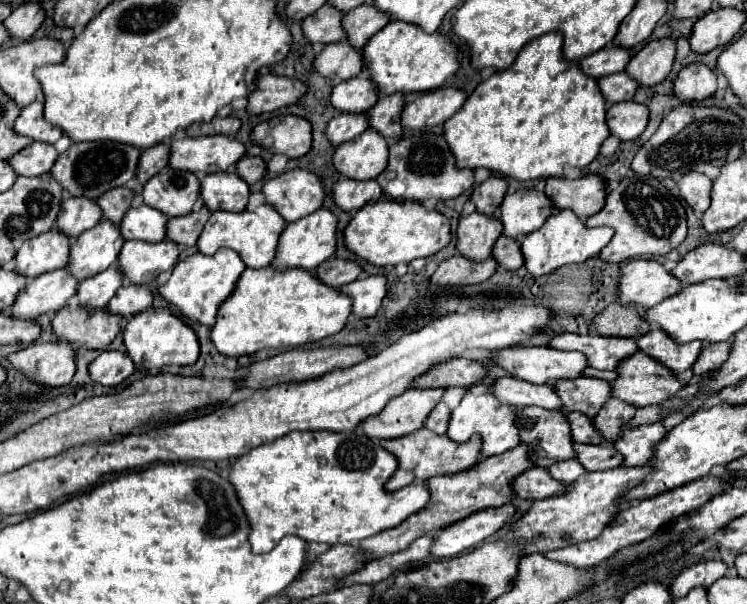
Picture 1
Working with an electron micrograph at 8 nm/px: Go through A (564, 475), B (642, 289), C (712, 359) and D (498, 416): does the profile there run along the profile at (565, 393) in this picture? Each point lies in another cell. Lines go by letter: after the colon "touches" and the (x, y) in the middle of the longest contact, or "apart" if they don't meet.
A: apart
B: apart
C: apart
D: apart

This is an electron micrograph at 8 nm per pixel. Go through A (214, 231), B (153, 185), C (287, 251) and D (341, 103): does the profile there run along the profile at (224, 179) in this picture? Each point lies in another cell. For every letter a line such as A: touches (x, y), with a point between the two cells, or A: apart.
A: touches (228, 210)
B: touches (198, 186)
C: apart
D: apart

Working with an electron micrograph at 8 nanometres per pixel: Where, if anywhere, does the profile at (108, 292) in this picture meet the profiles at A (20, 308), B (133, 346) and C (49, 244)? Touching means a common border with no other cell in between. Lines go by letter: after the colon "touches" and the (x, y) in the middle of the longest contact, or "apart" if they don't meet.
A: touches (76, 290)
B: apart
C: apart

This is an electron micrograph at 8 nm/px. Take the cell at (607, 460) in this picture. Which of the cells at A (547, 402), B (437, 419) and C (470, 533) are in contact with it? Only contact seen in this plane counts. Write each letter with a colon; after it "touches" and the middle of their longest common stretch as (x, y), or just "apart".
A: apart
B: apart
C: apart

